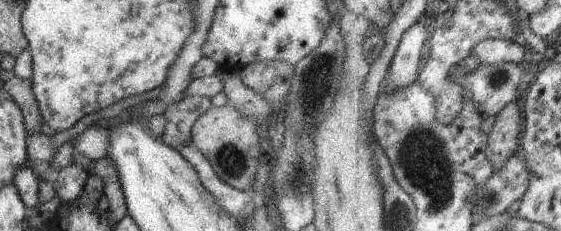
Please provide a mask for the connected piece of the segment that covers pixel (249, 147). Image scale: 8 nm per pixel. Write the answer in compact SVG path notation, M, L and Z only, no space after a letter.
M210 105L207 111L196 117L190 129L189 147L195 147L210 163L217 177L228 186L241 192L251 190L260 154L257 131L253 123L227 106Z

